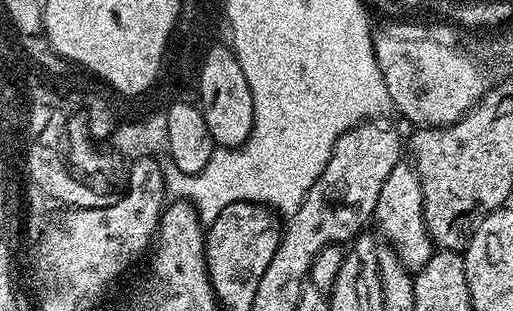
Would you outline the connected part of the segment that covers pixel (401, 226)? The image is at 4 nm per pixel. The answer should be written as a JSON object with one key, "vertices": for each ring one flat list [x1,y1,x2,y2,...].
{"vertices":[[401,160,386,176,386,184,382,184,382,193,378,195,375,221,380,221,379,233,383,235,389,246,395,250,402,263,409,272,415,272,432,259,434,247,432,237,426,228,424,219,424,201,422,200,422,184,417,176,413,163]]}

